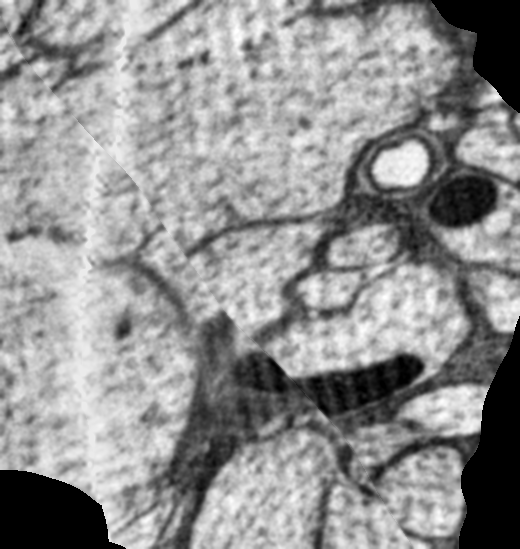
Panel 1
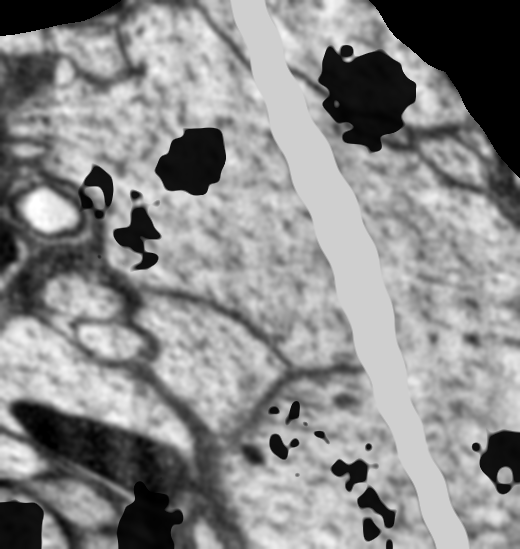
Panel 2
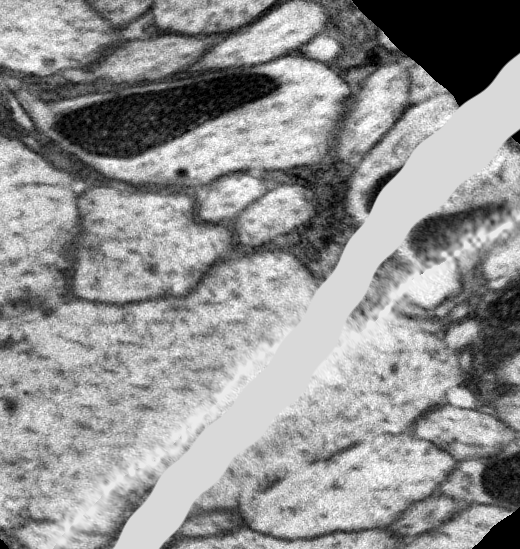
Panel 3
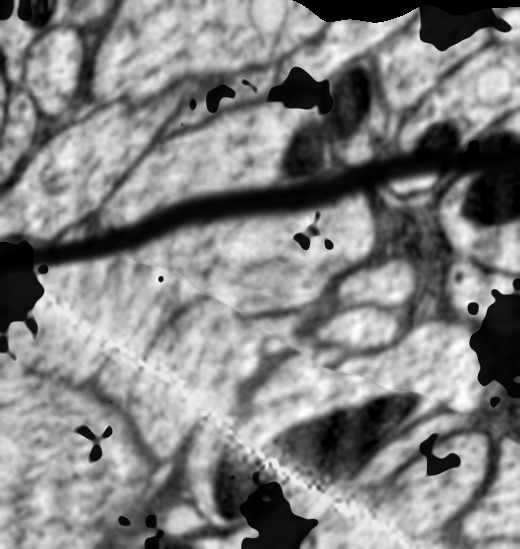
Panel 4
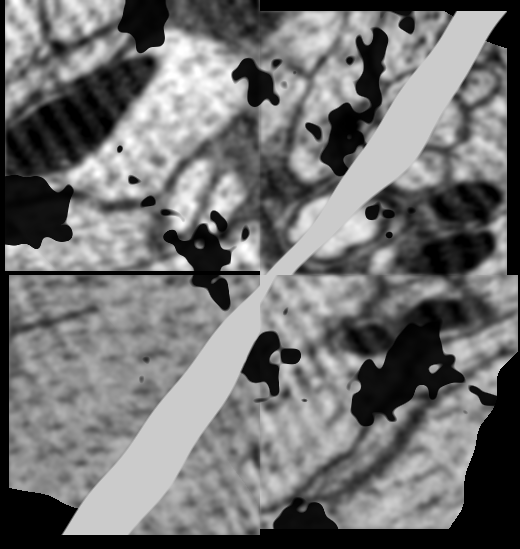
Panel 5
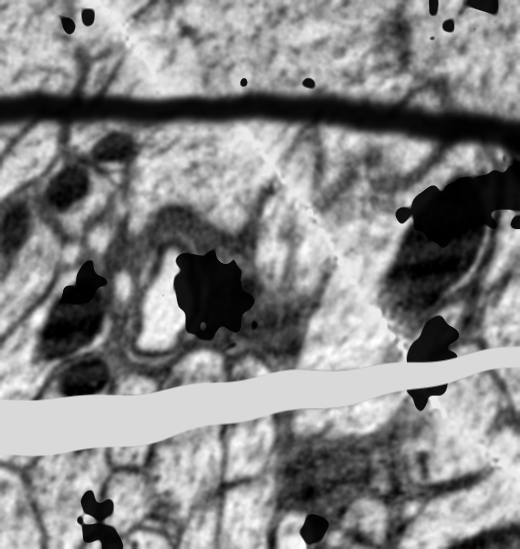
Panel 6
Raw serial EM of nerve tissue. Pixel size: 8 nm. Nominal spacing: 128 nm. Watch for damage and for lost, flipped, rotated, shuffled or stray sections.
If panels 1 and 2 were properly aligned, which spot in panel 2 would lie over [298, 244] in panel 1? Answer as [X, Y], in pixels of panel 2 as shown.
[128, 295]

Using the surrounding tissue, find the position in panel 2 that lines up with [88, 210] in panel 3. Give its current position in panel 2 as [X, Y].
[255, 436]

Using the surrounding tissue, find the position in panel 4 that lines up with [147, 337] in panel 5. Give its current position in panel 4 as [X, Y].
[117, 288]

